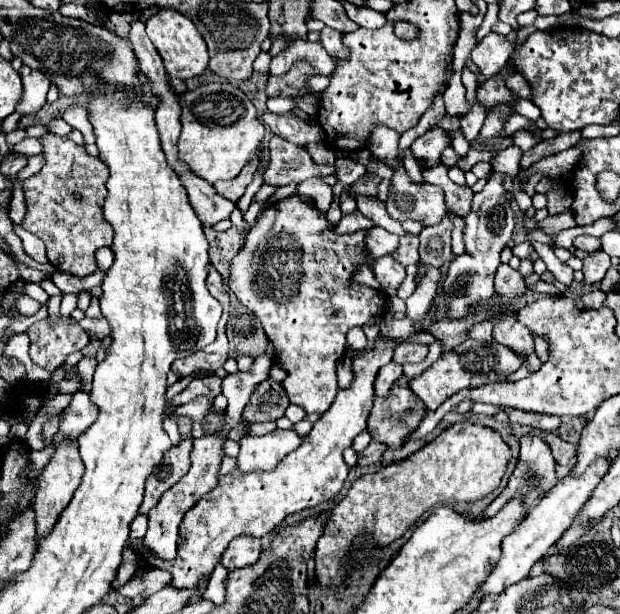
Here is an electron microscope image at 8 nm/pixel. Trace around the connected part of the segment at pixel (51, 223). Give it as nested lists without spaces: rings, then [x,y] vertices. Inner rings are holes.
[[[46,132],[40,136],[40,142],[44,146],[44,166],[38,174],[22,182],[28,208],[22,226],[44,240],[48,260],[56,270],[74,276],[88,276],[96,272],[94,252],[102,246],[112,246],[114,236],[112,226],[108,226],[102,216],[108,170],[104,170],[104,164],[90,156],[84,146],[74,144],[66,136]],[[76,194],[80,194],[80,198]]]

